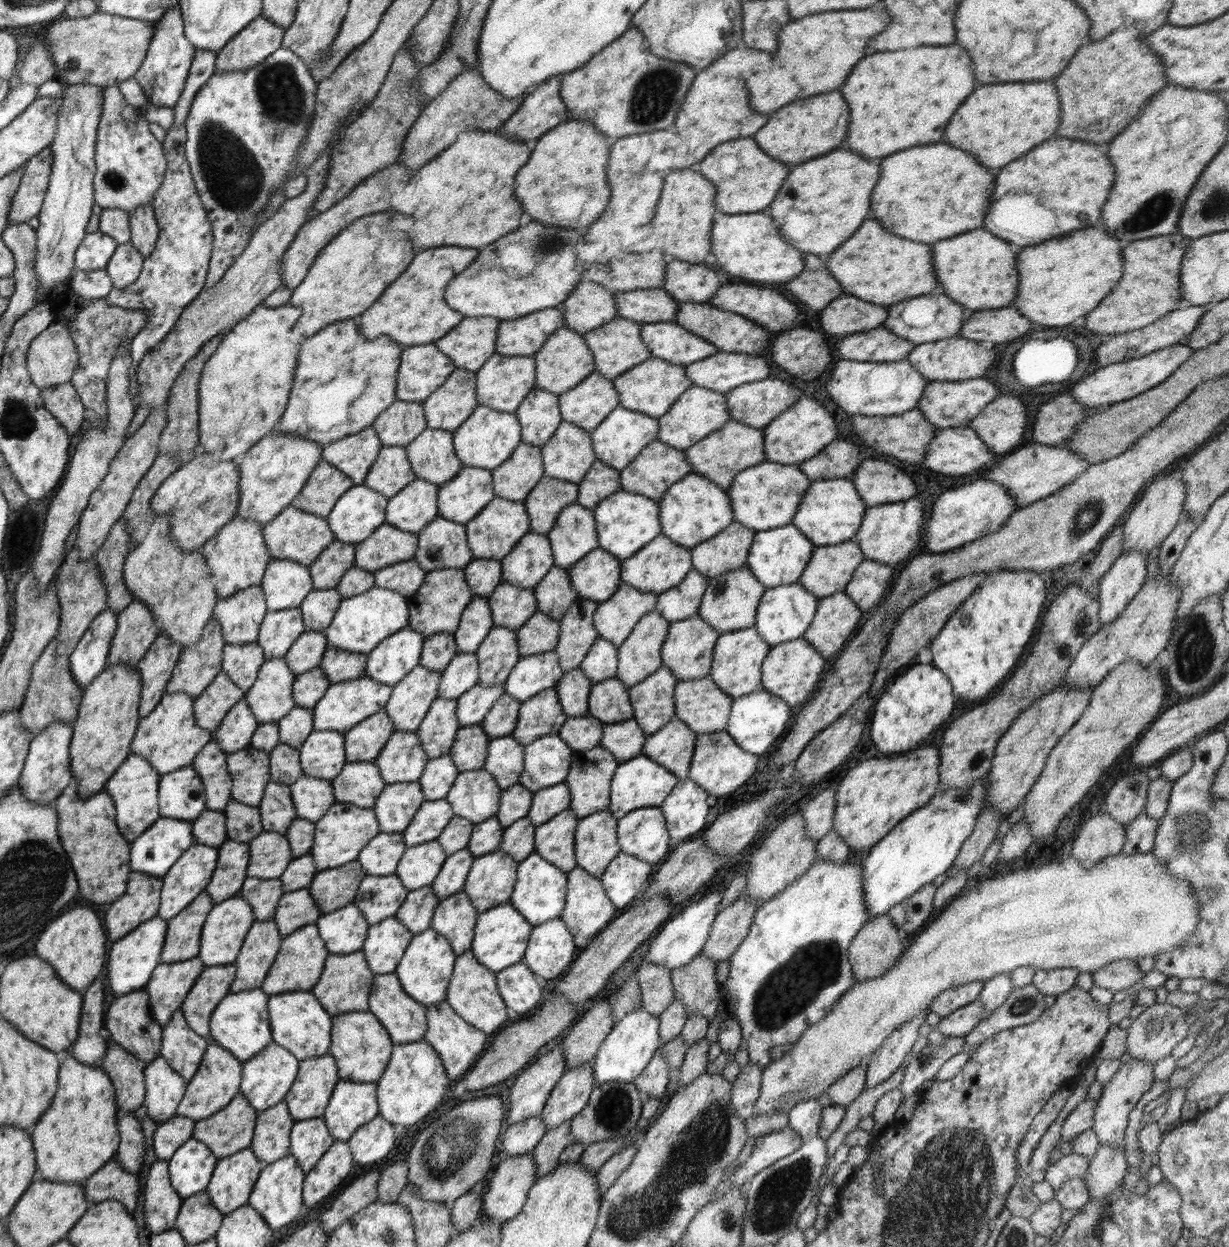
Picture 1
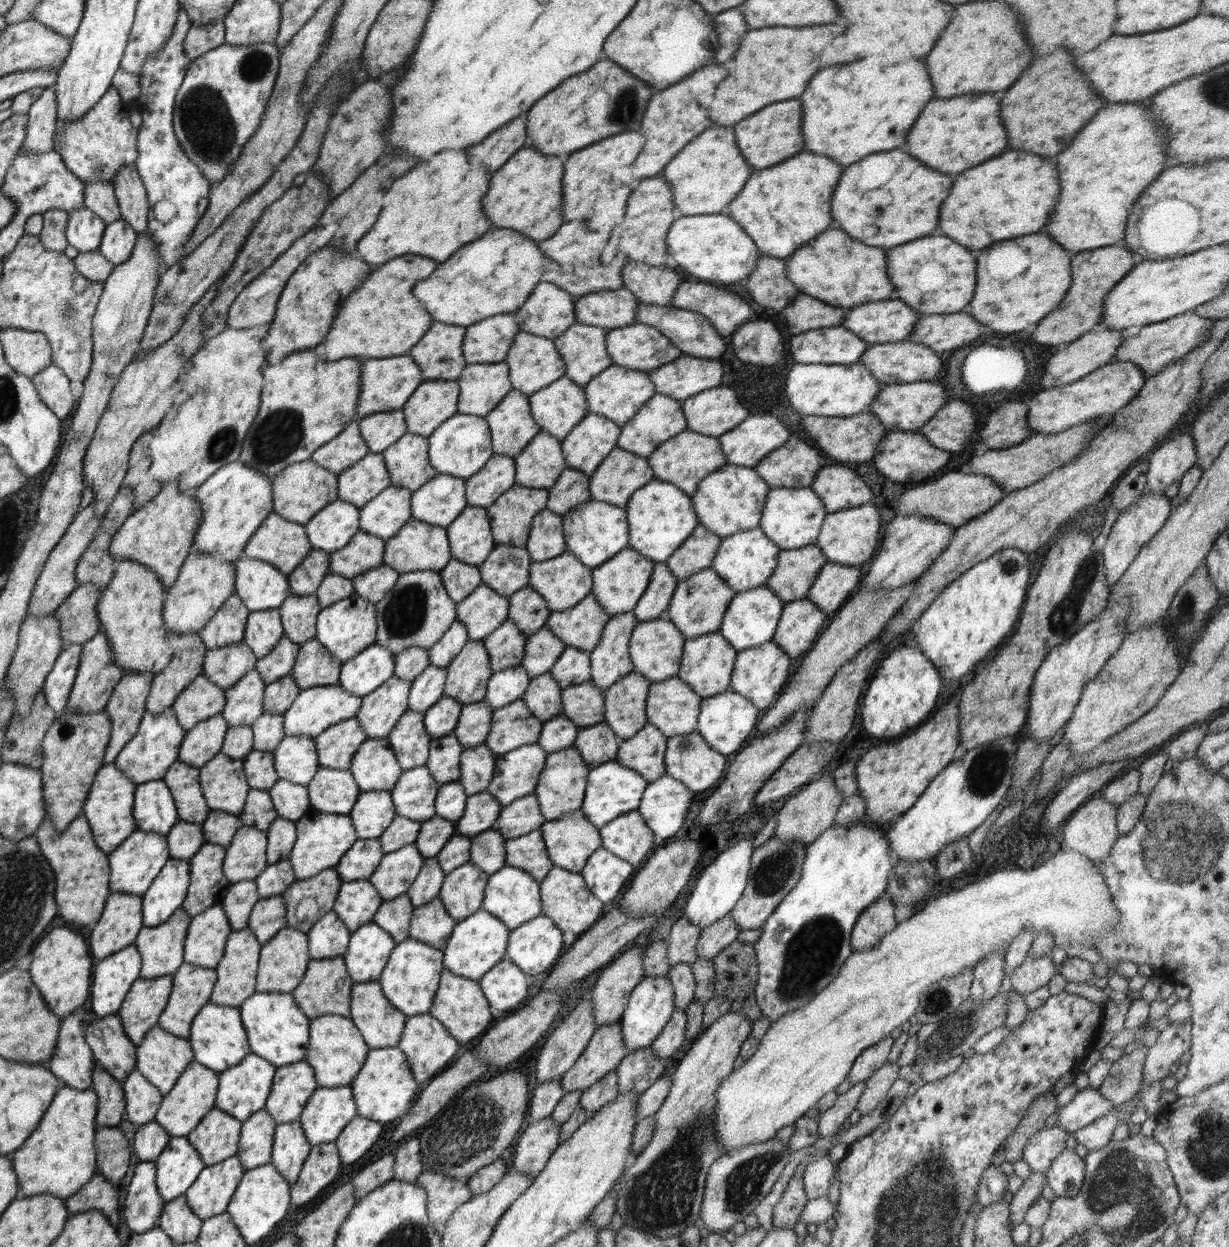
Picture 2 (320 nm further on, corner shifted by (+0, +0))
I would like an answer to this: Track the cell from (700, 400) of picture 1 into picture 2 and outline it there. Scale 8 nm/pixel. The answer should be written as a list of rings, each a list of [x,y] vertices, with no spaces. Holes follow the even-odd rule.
[[[656,393],[647,400],[642,408],[624,426],[621,426],[621,433],[618,435],[617,447],[626,452],[632,452],[638,456],[650,456],[656,447],[672,436],[686,429],[686,419],[680,401],[665,395]]]

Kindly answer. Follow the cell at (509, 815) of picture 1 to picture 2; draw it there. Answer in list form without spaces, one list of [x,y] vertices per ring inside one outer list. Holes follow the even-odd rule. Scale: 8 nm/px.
[[[487,790],[467,796],[463,815],[455,822],[455,832],[471,839],[479,832],[493,830],[501,808],[498,799]]]

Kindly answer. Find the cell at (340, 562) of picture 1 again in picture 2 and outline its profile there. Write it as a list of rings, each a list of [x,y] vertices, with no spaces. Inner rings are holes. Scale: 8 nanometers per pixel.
[[[312,549],[308,552],[308,556],[287,575],[291,594],[315,594],[320,583],[329,573],[330,558],[332,558],[332,552],[328,553],[320,549]]]

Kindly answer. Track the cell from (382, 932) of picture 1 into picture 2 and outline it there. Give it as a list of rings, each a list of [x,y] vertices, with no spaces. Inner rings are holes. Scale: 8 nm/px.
[[[374,922],[363,924],[351,932],[343,958],[354,983],[378,981],[396,943]]]

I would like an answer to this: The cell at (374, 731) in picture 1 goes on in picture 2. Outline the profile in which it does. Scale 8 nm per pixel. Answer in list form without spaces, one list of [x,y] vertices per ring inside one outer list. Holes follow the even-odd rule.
[[[352,717],[313,737],[320,767],[349,770],[359,746],[368,739],[358,719]]]

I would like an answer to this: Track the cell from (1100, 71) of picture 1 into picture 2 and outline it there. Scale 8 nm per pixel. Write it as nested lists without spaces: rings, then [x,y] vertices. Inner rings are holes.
[[[1060,48],[1054,54],[1048,54],[1046,58],[1036,58],[1000,100],[1000,116],[1006,126],[1006,132],[1010,130],[1008,148],[1040,156],[1056,156],[1076,138],[1078,130],[1104,104],[1107,102],[1103,96],[1091,88],[1089,80],[1072,64],[1070,52]]]

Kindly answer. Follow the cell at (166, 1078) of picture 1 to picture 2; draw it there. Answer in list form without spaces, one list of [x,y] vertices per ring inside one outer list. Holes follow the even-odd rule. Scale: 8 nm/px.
[[[135,1068],[122,1082],[124,1088],[125,1116],[130,1122],[143,1125],[155,1120],[164,1095]]]

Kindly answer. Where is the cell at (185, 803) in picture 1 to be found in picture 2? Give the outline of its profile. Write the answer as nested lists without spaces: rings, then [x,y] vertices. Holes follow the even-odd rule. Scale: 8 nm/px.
[[[164,779],[136,785],[133,817],[137,830],[167,835],[180,821],[175,800]]]

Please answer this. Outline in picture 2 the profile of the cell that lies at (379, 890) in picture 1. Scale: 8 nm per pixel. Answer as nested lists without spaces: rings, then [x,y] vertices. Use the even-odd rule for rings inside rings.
[[[369,880],[343,882],[333,911],[344,921],[346,928],[354,932],[363,924],[370,923],[383,898]]]

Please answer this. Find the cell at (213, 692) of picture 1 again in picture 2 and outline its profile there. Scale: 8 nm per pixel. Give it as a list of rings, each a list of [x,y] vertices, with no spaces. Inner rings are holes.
[[[202,674],[180,692],[171,707],[180,726],[187,731],[203,720],[220,715],[225,706],[225,689]]]

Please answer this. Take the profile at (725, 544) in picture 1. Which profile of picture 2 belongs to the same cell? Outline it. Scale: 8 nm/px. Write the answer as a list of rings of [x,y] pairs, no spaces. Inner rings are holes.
[[[696,526],[691,536],[684,540],[684,544],[665,563],[677,580],[683,581],[711,566],[722,540],[722,537],[704,526]]]

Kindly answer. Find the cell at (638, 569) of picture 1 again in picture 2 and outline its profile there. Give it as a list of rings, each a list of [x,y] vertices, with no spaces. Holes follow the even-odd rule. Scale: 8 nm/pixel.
[[[626,547],[612,556],[612,559],[592,569],[591,593],[604,609],[604,613],[608,613],[612,617],[621,613],[633,612],[636,603],[639,602],[639,598],[644,594],[650,582],[650,575],[655,564],[654,561],[648,560],[631,547]]]

